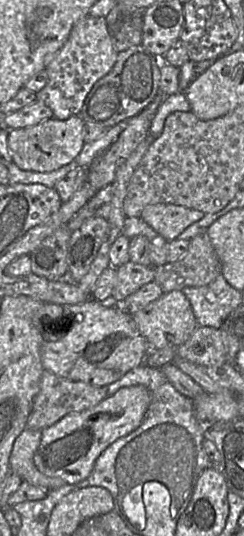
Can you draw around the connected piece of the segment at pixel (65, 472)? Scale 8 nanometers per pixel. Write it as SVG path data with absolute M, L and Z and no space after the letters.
M134 385L119 389L94 407L66 415L41 431L40 444L33 458L35 466L44 475L60 478L69 485L85 480L97 458L109 445L141 425L150 401L148 388Z

